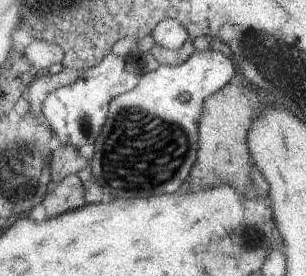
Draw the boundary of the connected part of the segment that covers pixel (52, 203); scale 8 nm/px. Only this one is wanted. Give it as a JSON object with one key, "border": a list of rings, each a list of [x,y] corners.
{"border":[[[76,174],[64,177],[57,188],[51,193],[46,193],[41,201],[44,209],[44,217],[52,218],[67,210],[72,210],[82,206],[84,203],[84,191],[82,182]]]}

